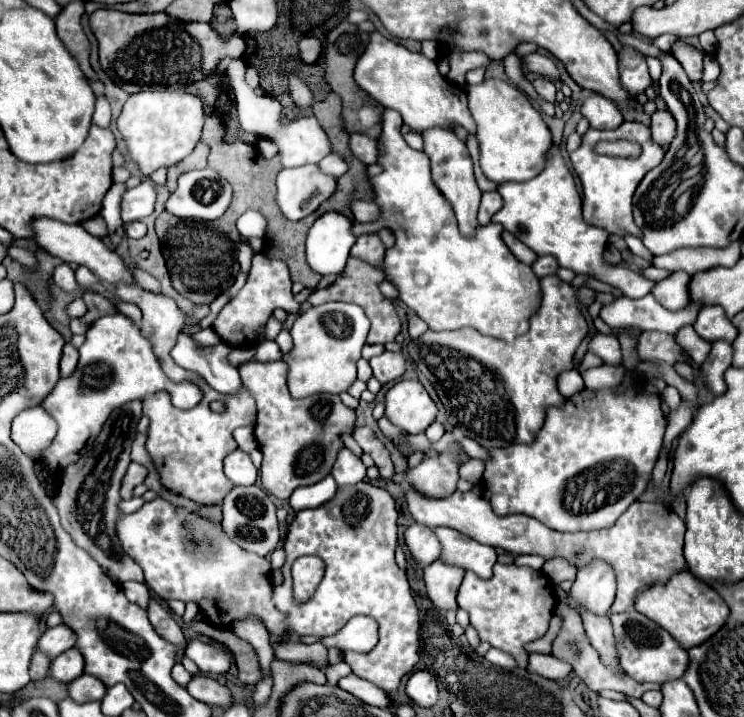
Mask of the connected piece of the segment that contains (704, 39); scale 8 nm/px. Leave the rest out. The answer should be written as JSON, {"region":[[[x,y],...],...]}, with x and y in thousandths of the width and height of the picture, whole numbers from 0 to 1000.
{"region":[[[948,43],[940,49],[940,57],[942,57],[942,66],[950,77],[958,77],[961,74],[961,49],[958,43]]]}

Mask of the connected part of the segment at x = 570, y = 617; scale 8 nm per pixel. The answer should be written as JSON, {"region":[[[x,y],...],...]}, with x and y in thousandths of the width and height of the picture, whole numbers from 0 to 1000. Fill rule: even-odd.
{"region":[[[749,844],[746,858],[757,861],[757,874],[754,874],[754,883],[749,886],[749,891],[743,894],[743,914],[751,916],[754,922],[767,925],[770,936],[786,950],[786,955],[792,961],[797,961],[797,964],[827,961],[827,964],[835,964],[835,967],[848,969],[848,972],[862,972],[872,961],[888,961],[886,953],[856,953],[853,947],[845,947],[845,941],[840,941],[837,933],[824,936],[821,930],[813,930],[813,925],[808,925],[808,914],[802,914],[802,905],[797,905],[797,900],[792,900],[792,891],[786,886],[784,872],[781,872],[781,861],[778,861],[778,855],[770,847]]]}

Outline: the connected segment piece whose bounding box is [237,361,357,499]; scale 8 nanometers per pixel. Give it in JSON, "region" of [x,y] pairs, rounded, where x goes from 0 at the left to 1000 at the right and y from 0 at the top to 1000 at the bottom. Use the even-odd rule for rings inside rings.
{"region":[[[329,503],[319,515],[327,537],[335,540],[345,559],[343,609],[353,632],[353,679],[372,696],[388,696],[394,682],[421,676],[440,665],[453,640],[453,629],[461,623],[458,607],[474,604],[477,598],[477,570],[464,568],[456,551],[442,548],[394,556],[386,543],[388,515],[383,512],[383,503]]]}

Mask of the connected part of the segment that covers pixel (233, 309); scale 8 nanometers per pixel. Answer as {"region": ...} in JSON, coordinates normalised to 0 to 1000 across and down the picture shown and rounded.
{"region":[[[343,353],[340,358],[340,375],[332,386],[329,400],[319,409],[316,417],[310,417],[294,442],[289,445],[289,462],[297,467],[297,473],[313,484],[327,484],[337,487],[345,484],[345,459],[362,445],[367,431],[378,428],[386,437],[399,437],[402,423],[397,420],[391,409],[391,386],[388,386],[388,372],[378,361],[362,361],[356,353]]]}

